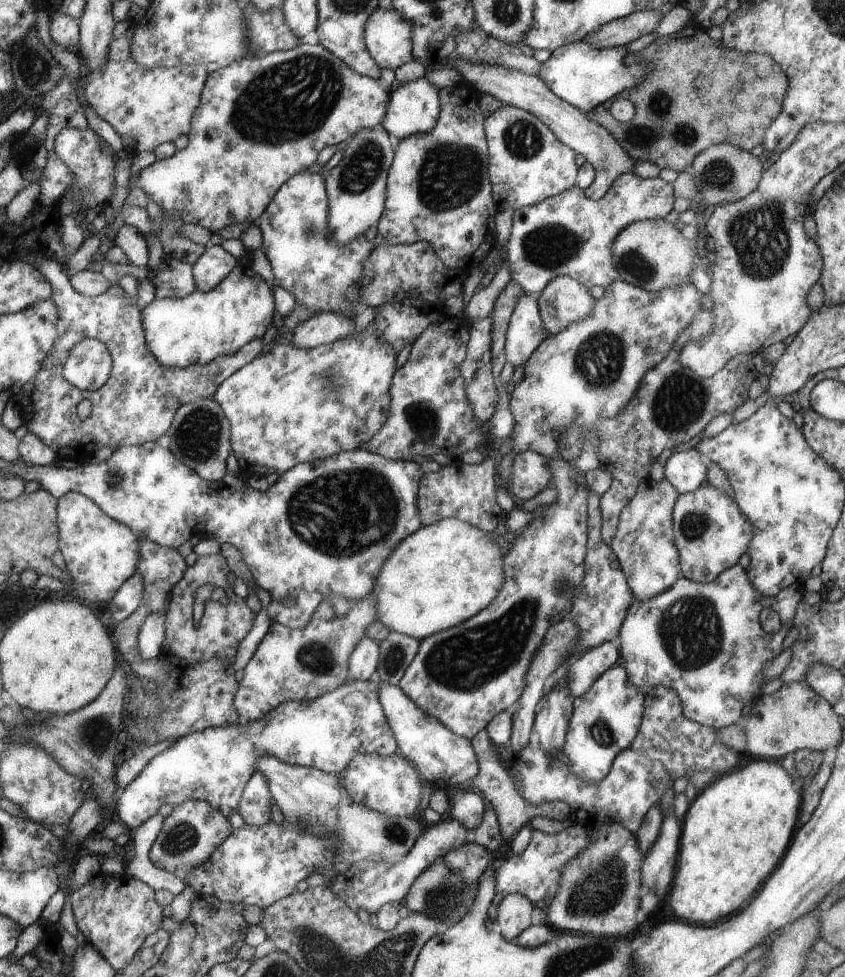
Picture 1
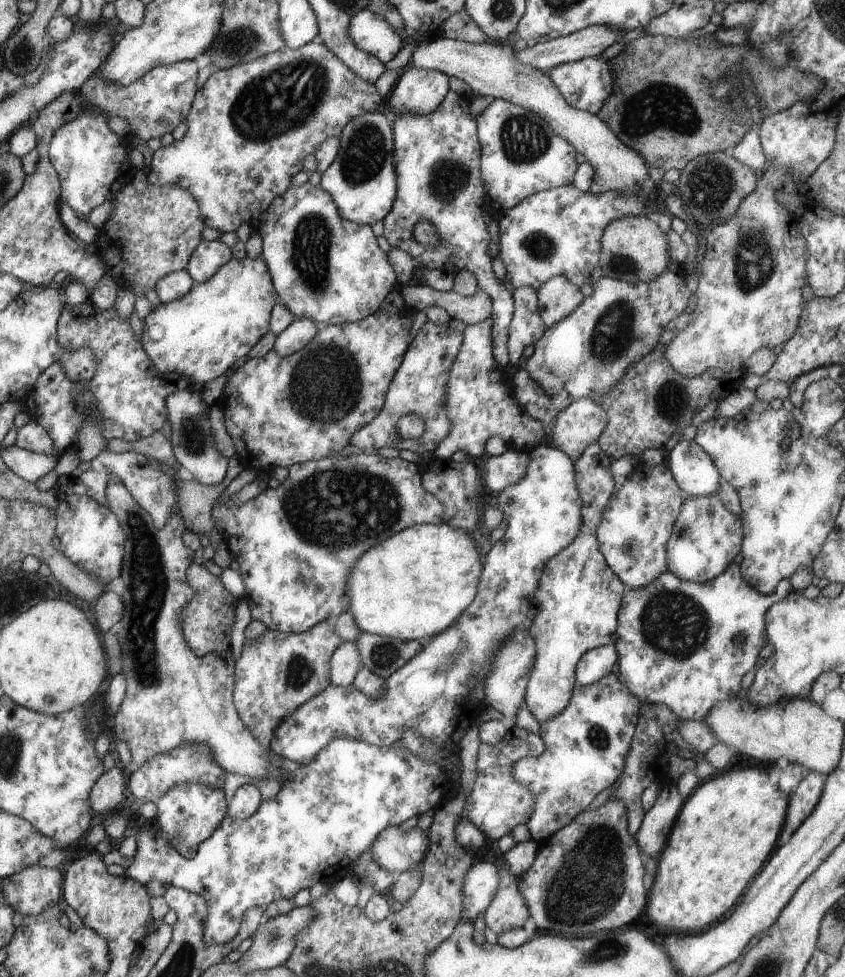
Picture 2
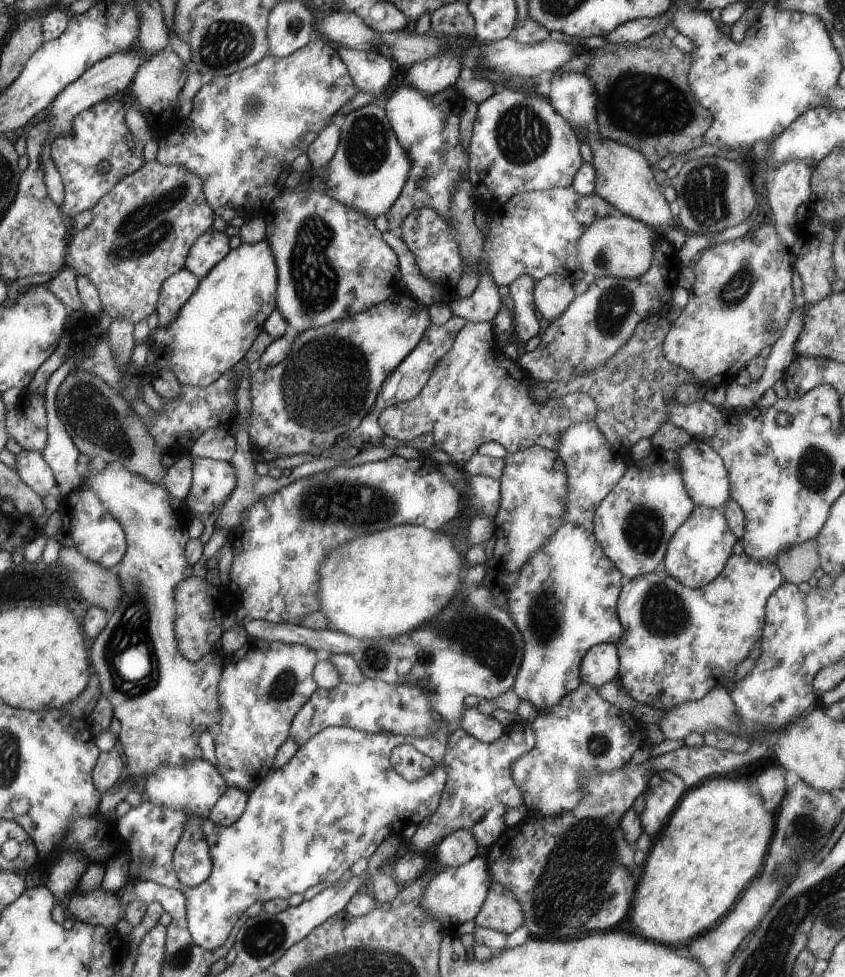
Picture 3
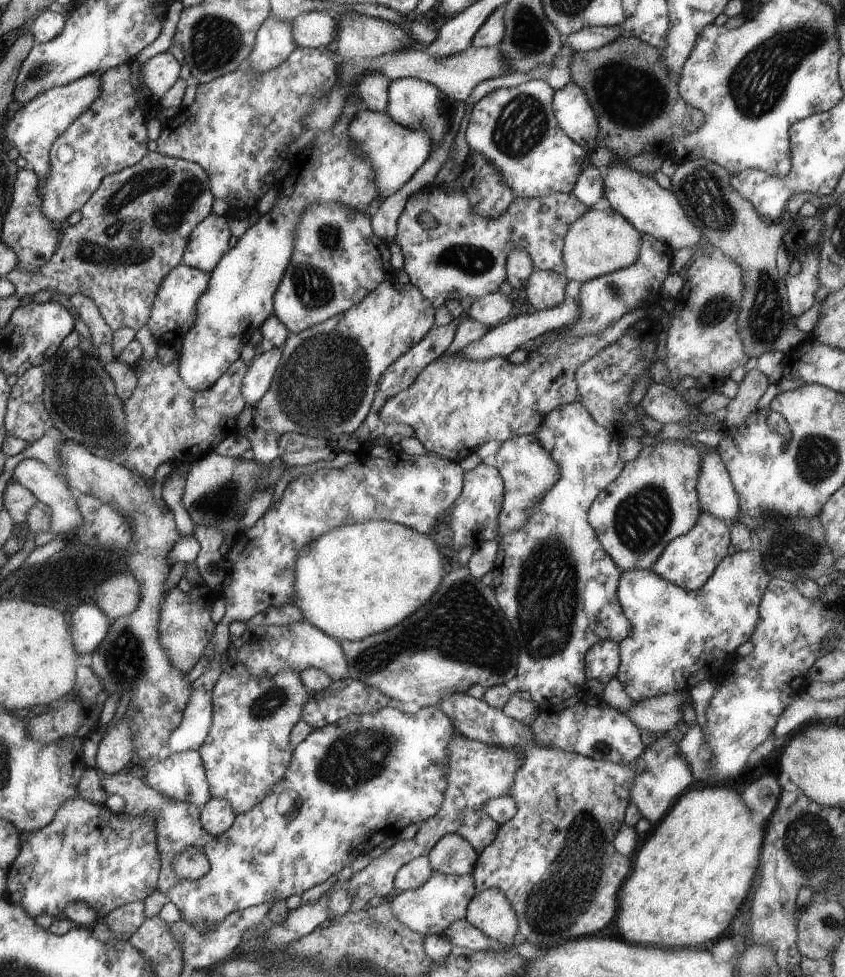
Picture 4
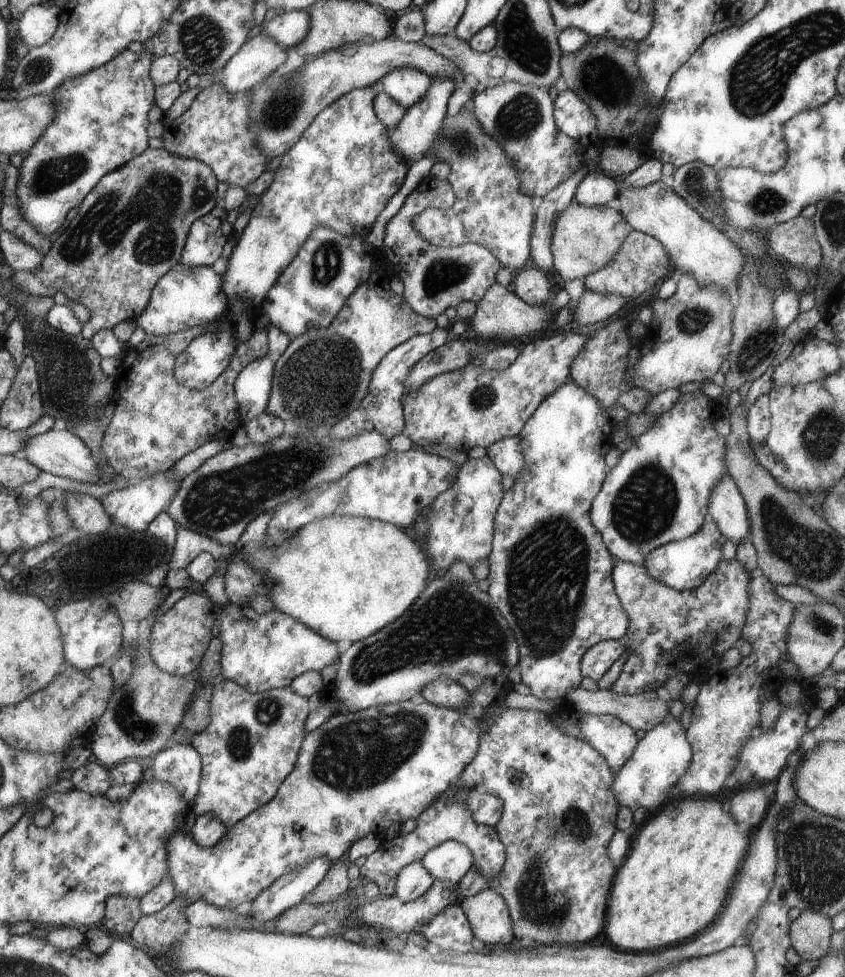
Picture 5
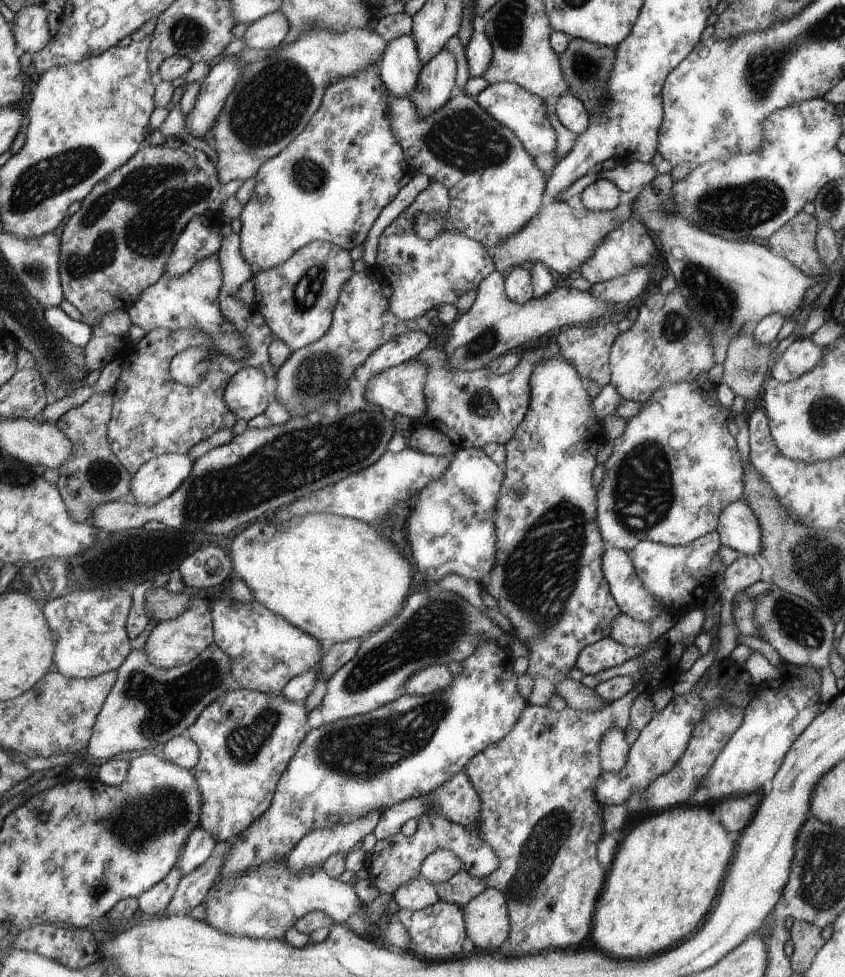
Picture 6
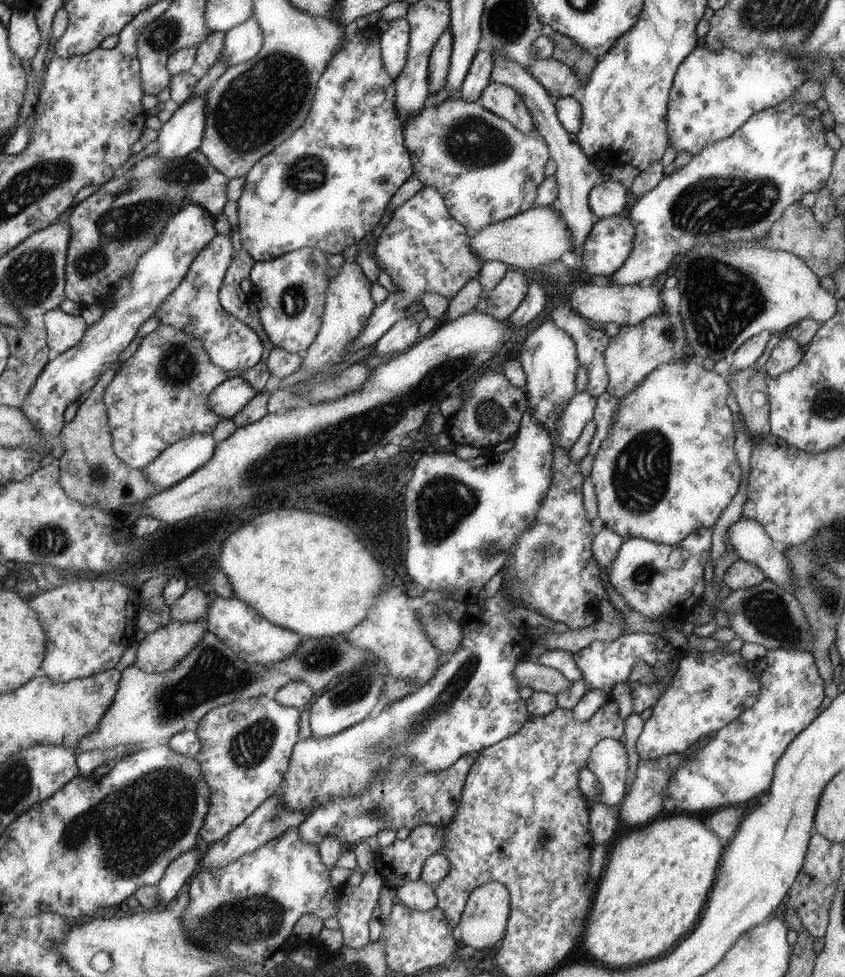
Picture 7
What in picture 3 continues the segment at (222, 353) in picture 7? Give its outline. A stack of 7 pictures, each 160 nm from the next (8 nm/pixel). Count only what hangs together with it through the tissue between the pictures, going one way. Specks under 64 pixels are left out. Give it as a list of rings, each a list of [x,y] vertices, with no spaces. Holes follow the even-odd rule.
[[[184,268],[163,282],[158,302],[158,325],[170,325],[178,317],[179,310],[190,300],[202,280]]]

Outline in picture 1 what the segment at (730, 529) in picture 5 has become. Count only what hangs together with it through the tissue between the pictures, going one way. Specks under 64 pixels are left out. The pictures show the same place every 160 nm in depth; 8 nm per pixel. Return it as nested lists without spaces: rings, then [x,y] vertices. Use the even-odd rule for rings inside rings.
[[[694,448],[671,455],[664,466],[665,479],[679,494],[699,488],[707,481],[708,464]]]

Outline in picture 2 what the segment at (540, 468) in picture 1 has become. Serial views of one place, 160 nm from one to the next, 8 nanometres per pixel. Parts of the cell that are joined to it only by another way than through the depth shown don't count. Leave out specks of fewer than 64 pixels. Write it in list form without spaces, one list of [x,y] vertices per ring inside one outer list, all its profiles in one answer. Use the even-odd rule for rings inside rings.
[[[508,448],[504,454],[484,456],[477,462],[484,486],[492,492],[500,492],[527,476],[531,457],[530,452]]]

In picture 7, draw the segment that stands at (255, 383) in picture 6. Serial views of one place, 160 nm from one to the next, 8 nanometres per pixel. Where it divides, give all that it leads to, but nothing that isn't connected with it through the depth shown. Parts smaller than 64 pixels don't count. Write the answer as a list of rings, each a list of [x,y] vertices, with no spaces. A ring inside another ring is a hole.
[[[230,378],[212,390],[210,408],[222,418],[232,419],[243,411],[244,406],[247,406],[256,394],[255,388],[246,379]]]

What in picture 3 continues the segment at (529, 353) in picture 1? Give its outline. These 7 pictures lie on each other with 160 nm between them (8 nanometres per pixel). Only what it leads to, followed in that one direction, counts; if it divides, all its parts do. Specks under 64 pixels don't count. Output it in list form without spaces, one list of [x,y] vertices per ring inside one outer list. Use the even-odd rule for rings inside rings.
[[[528,275],[509,285],[509,294],[514,301],[514,340],[517,343],[526,343],[540,332],[540,322],[536,318],[534,288],[535,280]]]

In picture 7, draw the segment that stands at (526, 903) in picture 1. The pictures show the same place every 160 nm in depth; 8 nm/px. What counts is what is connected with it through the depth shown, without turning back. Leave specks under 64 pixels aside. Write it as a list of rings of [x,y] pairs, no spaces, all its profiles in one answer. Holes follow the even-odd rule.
[[[491,881],[481,885],[471,894],[463,917],[460,918],[457,926],[460,943],[489,955],[497,949],[498,944],[506,936],[506,920],[509,920],[508,910],[511,910],[508,908],[508,890],[506,888],[498,882]]]

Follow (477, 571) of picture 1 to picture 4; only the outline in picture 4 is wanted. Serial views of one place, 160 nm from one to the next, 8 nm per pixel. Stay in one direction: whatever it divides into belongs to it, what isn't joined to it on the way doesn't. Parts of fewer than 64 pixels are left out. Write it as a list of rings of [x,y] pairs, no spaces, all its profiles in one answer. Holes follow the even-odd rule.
[[[364,521],[348,526],[341,526],[337,529],[329,530],[325,532],[321,537],[309,542],[299,554],[295,564],[295,602],[292,605],[282,605],[281,607],[272,607],[265,610],[263,613],[257,614],[252,617],[250,621],[246,621],[245,624],[249,630],[261,630],[266,629],[271,625],[278,627],[288,626],[294,623],[301,623],[302,621],[308,621],[315,627],[319,627],[321,631],[331,635],[340,642],[346,641],[359,641],[381,633],[390,628],[394,628],[396,624],[400,624],[404,618],[408,618],[410,614],[414,614],[418,608],[422,608],[432,596],[434,596],[436,590],[443,582],[444,574],[444,556],[440,554],[440,548],[434,540],[430,540],[430,536],[426,536],[424,533],[418,534],[414,532],[412,527],[402,526],[401,524],[390,521]]]

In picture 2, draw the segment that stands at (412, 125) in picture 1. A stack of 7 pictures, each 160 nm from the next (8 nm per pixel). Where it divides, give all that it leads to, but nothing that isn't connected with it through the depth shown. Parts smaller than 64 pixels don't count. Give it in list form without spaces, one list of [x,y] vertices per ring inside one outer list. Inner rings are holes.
[[[410,67],[397,79],[386,105],[396,115],[430,114],[450,92],[449,77],[440,71]]]

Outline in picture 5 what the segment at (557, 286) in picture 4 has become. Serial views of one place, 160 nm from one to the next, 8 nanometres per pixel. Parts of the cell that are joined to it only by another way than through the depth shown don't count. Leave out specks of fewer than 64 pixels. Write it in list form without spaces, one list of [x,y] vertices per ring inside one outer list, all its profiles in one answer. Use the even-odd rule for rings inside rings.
[[[524,268],[516,276],[514,290],[525,303],[537,307],[551,298],[552,282],[542,269]]]

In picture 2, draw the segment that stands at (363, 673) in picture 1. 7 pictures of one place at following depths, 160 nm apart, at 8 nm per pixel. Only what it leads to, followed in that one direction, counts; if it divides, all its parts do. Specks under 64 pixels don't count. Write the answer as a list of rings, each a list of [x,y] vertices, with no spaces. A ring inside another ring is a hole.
[[[344,641],[331,656],[331,684],[350,686],[364,666],[356,643]]]

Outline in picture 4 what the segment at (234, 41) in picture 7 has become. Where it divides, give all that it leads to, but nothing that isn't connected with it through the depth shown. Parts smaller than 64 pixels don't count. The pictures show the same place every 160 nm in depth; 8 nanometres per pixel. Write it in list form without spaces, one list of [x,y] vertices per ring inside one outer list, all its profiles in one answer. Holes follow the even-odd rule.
[[[310,11],[293,20],[293,37],[298,47],[331,48],[337,30],[337,20],[322,11]]]

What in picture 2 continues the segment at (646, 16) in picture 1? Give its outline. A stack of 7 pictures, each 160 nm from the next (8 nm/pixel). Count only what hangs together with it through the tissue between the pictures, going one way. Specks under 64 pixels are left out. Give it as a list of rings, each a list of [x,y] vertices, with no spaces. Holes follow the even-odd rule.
[[[589,26],[571,35],[544,43],[536,43],[522,51],[516,51],[519,61],[536,70],[547,73],[555,66],[579,61],[586,57],[600,57],[624,35],[620,30],[604,26]]]

